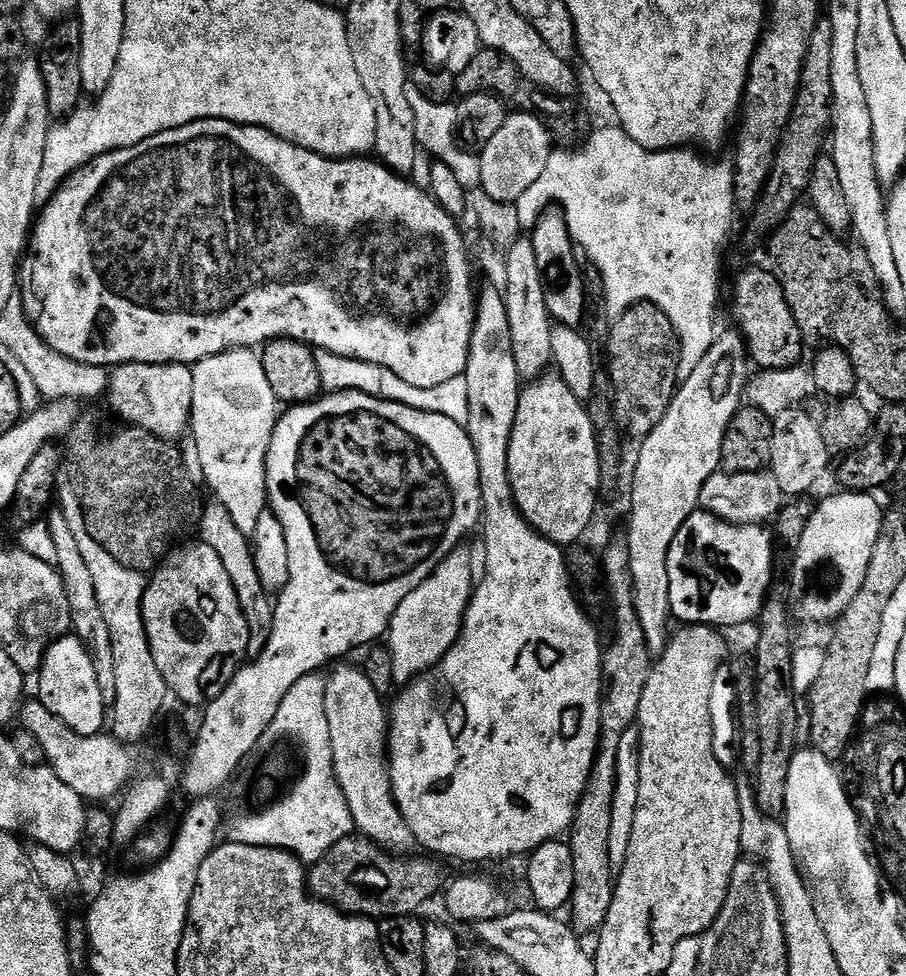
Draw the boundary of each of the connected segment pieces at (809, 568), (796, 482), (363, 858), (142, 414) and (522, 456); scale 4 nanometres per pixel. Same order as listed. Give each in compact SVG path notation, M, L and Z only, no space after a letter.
M847 490L837 493L815 505L805 532L794 544L796 557L792 560L790 600L795 615L797 612L802 619L816 624L831 625L839 620L846 606L854 602L858 590L862 590L870 554L874 554L874 542L878 542L886 513L884 508L880 509L875 495Z
M797 406L778 414L772 420L772 445L770 446L770 471L778 478L778 486L782 486L785 497L800 498L819 482L828 468L830 453L826 442L822 442L820 425L817 417L803 412Z
M353 834L307 869L308 891L316 899L325 900L350 916L367 916L377 922L385 916L411 916L419 913L419 908L442 888L437 861L427 855L416 855L405 858Z
M122 364L111 369L106 399L125 425L176 442L190 428L193 390L192 368L187 364Z
M545 374L521 391L508 450L508 473L516 509L524 515L528 527L561 546L575 545L583 537L598 512L596 495L602 492L598 448L587 407L570 394L570 386L562 382L559 374Z

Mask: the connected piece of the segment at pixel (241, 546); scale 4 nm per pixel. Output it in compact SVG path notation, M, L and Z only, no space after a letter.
M209 503L208 509L203 509L202 515L198 520L198 529L200 528L199 539L206 546L214 549L214 554L222 558L222 566L226 566L226 574L230 576L230 582L234 586L234 594L238 596L240 609L246 618L246 626L250 630L250 642L248 651L252 654L259 654L266 646L268 635L272 629L272 610L273 601L269 593L265 592L264 584L260 581L260 575L256 569L256 560L253 551L249 548L247 537L241 534L241 531L234 526L234 522L226 510L220 504Z

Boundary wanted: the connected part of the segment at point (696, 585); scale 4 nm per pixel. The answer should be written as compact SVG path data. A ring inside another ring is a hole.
M703 510L686 518L670 546L666 562L670 613L681 620L681 625L706 624L723 630L759 617L774 583L774 536L766 529L758 524L728 524Z

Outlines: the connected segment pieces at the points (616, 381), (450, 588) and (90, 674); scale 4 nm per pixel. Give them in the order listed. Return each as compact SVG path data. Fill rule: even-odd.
M636 304L613 321L606 360L618 428L628 438L643 440L665 417L678 386L678 350L672 323L653 304Z
M437 563L432 573L398 606L386 633L386 649L392 660L393 678L403 686L434 667L460 636L464 614L474 591L471 563Z
M69 634L55 640L44 652L44 660L40 663L40 692L38 698L70 730L83 736L101 735L106 724L106 707L102 700L102 693L98 688L98 679L94 672L94 662L87 648L76 635Z

